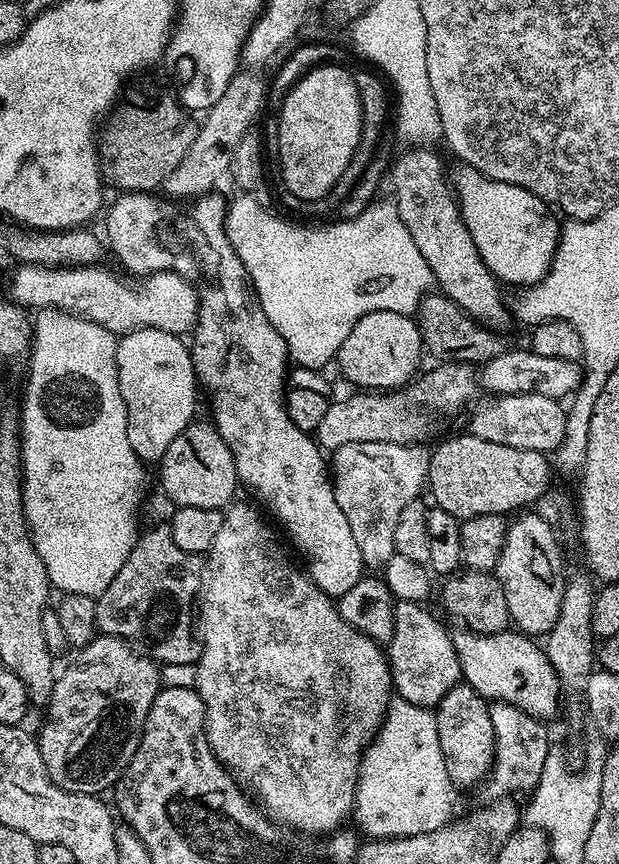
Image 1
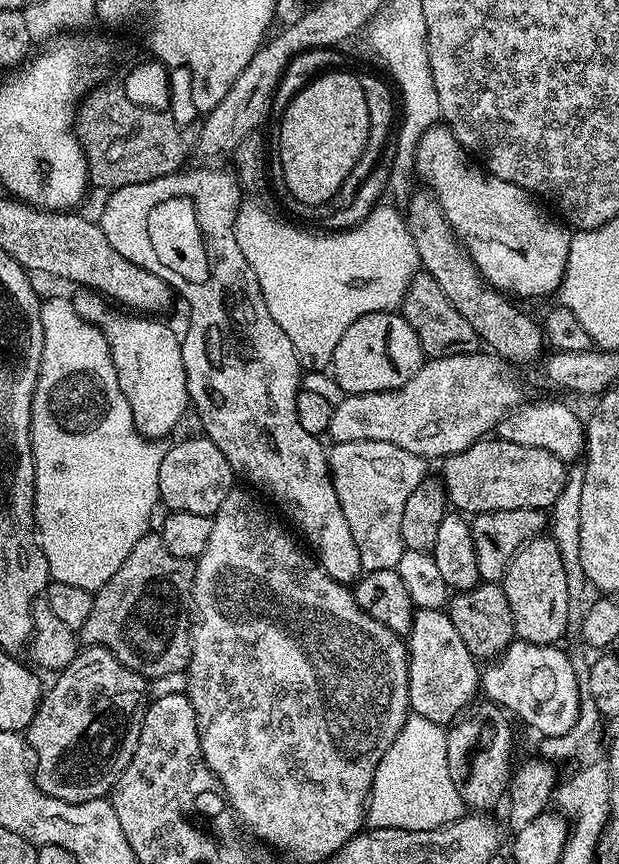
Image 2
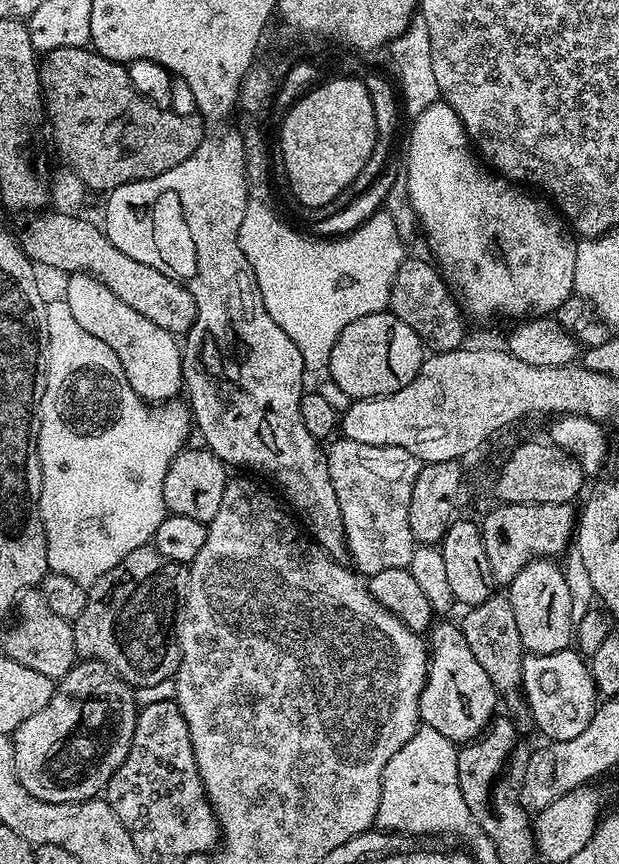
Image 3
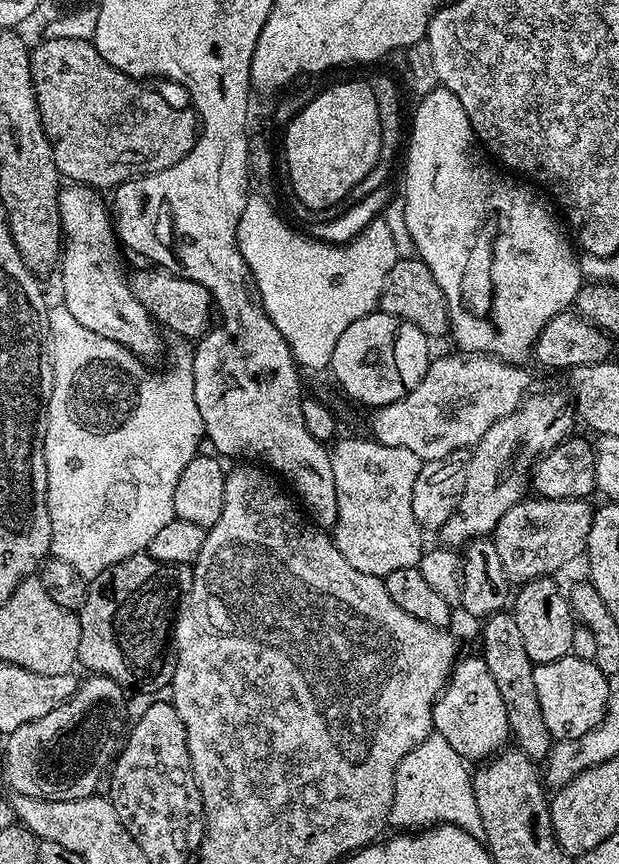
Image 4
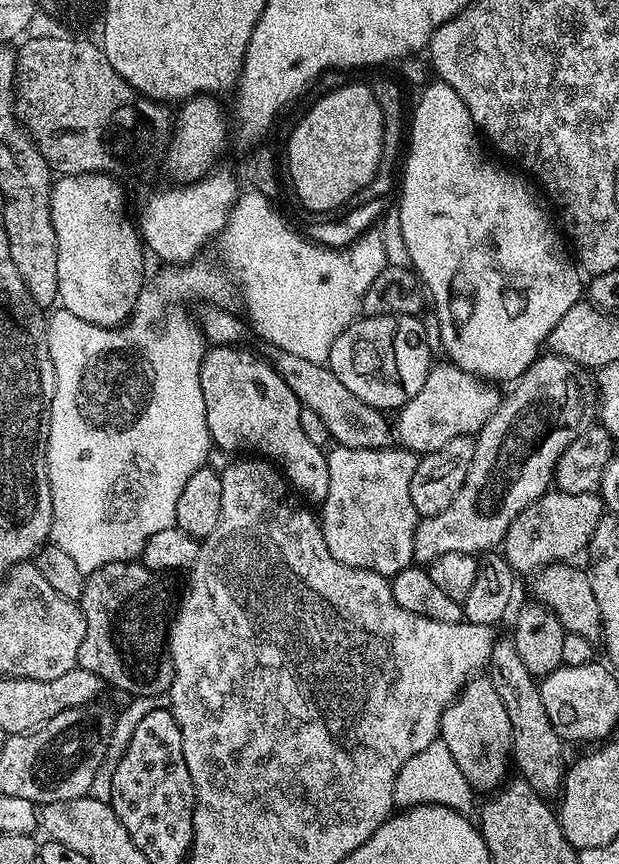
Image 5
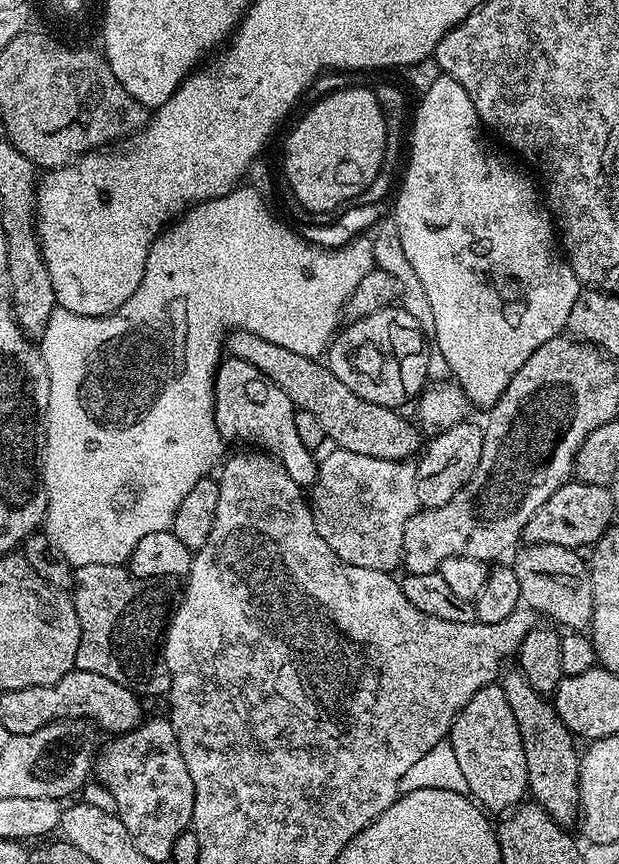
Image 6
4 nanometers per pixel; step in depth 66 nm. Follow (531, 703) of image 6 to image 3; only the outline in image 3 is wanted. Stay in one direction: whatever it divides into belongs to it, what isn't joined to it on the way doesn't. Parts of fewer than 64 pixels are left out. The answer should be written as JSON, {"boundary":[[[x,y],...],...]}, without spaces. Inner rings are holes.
{"boundary":[[[493,594],[490,598],[486,598],[486,602],[471,605],[465,612],[468,613],[465,614],[464,620],[462,619],[462,627],[466,646],[470,646],[482,670],[490,674],[490,682],[496,687],[503,707],[505,704],[513,712],[511,713],[513,717],[527,717],[529,710],[521,689],[523,660],[526,653],[522,646],[522,638],[518,634],[518,621],[514,619],[514,606],[510,606],[507,595]]]}

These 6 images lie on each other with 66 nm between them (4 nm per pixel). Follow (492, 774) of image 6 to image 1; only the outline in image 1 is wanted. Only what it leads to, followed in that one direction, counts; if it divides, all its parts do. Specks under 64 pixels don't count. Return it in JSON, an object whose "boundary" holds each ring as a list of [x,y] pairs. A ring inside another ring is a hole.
{"boundary":[[[396,600],[392,609],[392,639],[387,641],[386,655],[392,670],[392,684],[399,699],[429,710],[435,709],[448,691],[462,677],[452,633],[432,612],[415,600]]]}

